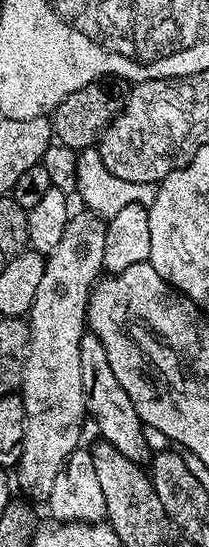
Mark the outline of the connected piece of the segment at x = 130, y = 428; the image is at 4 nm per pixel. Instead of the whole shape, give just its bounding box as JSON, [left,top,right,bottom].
[81,333,153,464]

